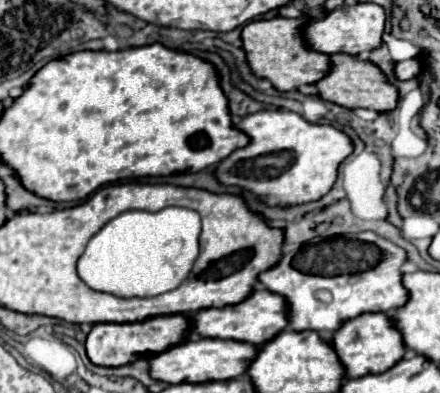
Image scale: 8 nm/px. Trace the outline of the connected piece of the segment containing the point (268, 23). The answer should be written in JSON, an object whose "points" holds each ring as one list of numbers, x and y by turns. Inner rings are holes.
{"points":[[272,17,272,19,250,21,242,29,240,39,242,39,242,49,246,51,246,61,250,65,250,71,260,79,268,79,278,91,292,91,298,85,312,85,330,71,328,55,308,51,300,33,304,23,306,23,304,17,300,19]]}

